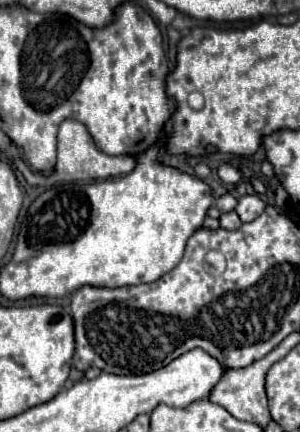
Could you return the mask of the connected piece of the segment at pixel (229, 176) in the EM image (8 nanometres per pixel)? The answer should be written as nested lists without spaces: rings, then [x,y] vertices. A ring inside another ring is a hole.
[[[227,163],[222,164],[217,173],[219,178],[227,184],[237,184],[242,178],[241,171]]]

